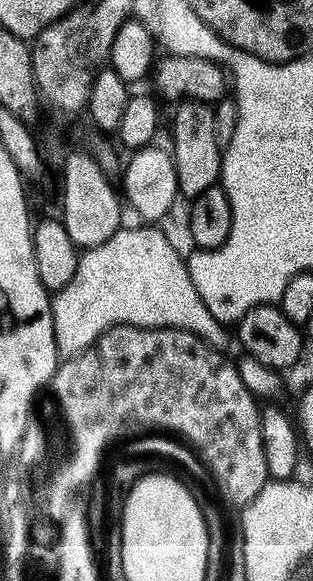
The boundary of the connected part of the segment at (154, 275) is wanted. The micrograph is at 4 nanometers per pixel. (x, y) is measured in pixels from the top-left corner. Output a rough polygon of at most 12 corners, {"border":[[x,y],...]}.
{"border":[[156,226],[85,249],[52,296],[57,353],[116,324],[182,328],[227,349]]}

